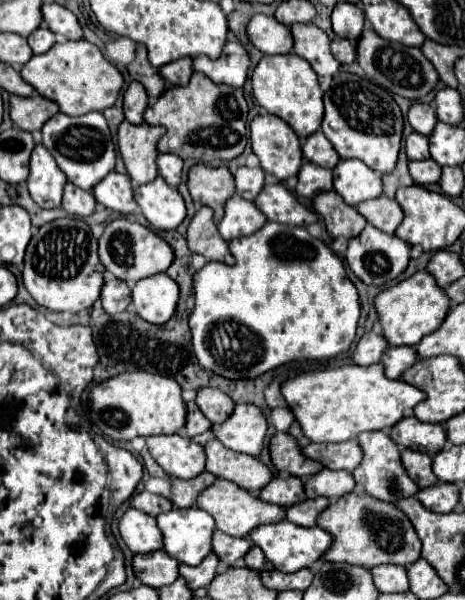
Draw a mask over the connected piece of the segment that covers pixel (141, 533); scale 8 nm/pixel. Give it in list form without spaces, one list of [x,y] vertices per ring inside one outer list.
[[[128,509],[120,523],[120,535],[132,553],[150,553],[164,547],[164,539],[160,529],[156,527],[156,519],[138,509]]]

